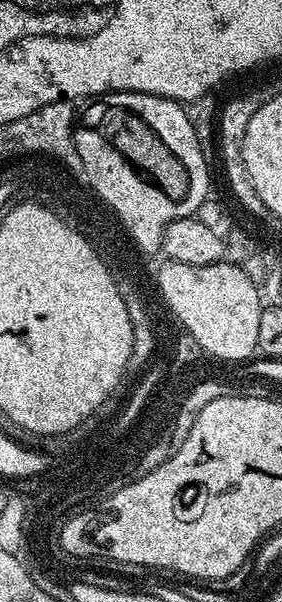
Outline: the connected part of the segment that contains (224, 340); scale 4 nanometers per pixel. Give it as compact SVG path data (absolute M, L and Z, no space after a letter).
M171 261L164 263L164 295L167 303L172 303L176 315L180 316L182 325L194 340L198 341L207 356L213 360L232 359L231 361L248 361L257 354L258 317L262 310L261 288L249 275L243 272L240 265L221 261L195 267Z

